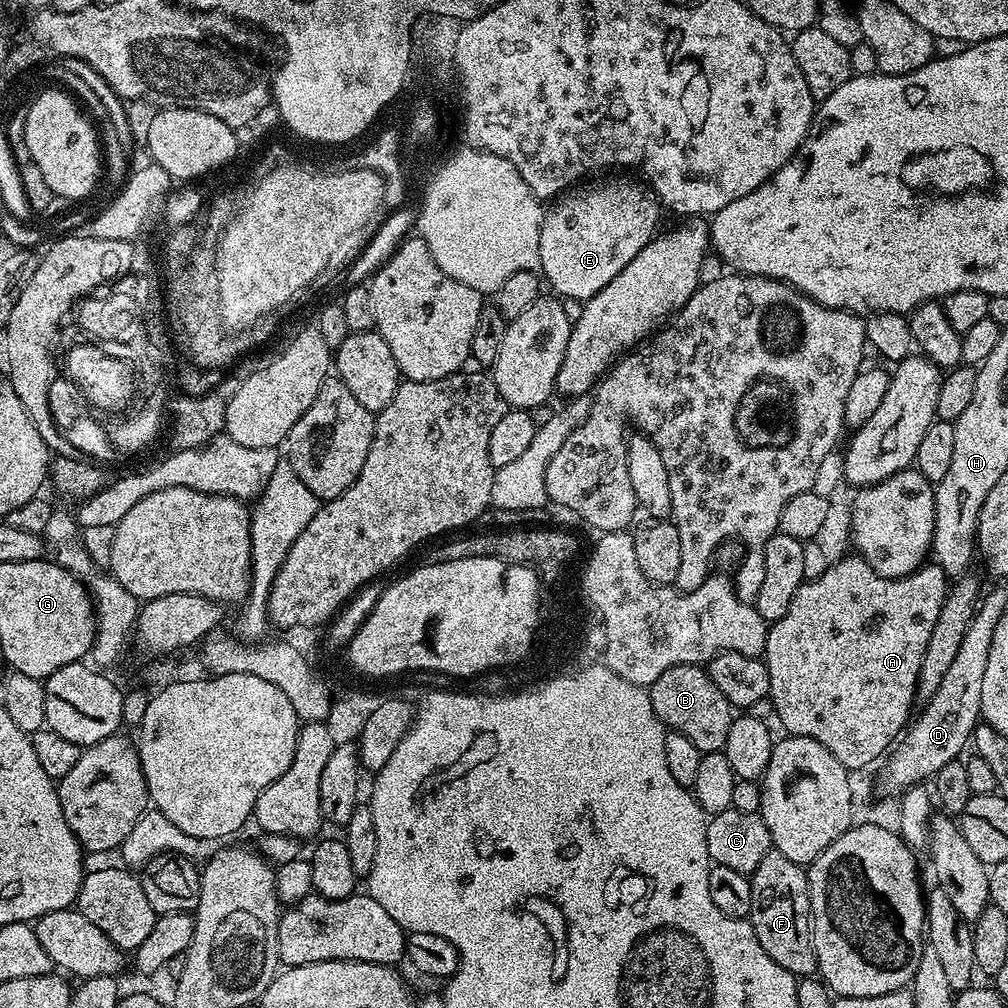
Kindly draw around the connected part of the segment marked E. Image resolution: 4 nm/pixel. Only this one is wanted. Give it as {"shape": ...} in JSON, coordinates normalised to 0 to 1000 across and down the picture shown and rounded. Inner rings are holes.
{"shape":[[[595,179],[592,183],[579,181],[547,199],[548,207],[545,205],[540,211],[534,236],[534,256],[535,269],[543,285],[545,282],[549,286],[545,287],[553,295],[578,300],[593,292],[593,288],[597,288],[601,280],[609,280],[609,276],[613,276],[613,272],[617,272],[617,268],[621,268],[624,260],[633,253],[633,248],[637,248],[637,244],[644,242],[652,233],[651,221],[655,218],[657,203],[646,187],[631,179]]]}

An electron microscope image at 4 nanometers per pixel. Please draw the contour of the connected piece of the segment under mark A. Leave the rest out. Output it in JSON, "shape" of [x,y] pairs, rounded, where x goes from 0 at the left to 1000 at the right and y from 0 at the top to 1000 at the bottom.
{"shape":[[[842,550],[838,556],[822,559],[817,569],[807,575],[799,575],[792,589],[788,589],[788,597],[784,597],[784,605],[776,609],[776,613],[765,616],[757,656],[764,669],[764,685],[762,690],[766,696],[769,713],[774,713],[777,724],[783,730],[799,730],[808,732],[808,736],[815,736],[831,756],[842,764],[857,762],[872,755],[890,737],[891,731],[902,721],[906,709],[905,698],[909,694],[909,678],[911,665],[915,665],[915,649],[919,649],[919,637],[923,637],[923,629],[927,625],[927,617],[931,617],[931,605],[935,605],[935,597],[938,590],[938,572],[928,558],[918,558],[901,571],[872,571],[858,556],[848,550]]]}

